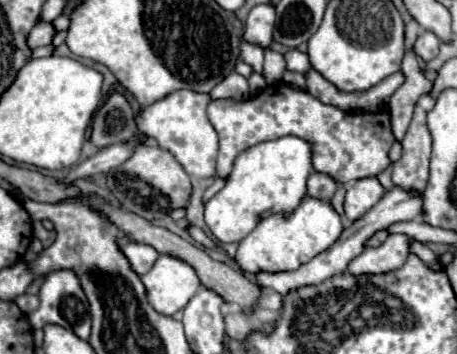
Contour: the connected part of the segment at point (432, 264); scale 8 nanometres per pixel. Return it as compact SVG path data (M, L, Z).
M411 240L411 252L415 254L415 256L419 256L431 270L441 270L439 268L439 262L437 262L437 256L425 246L425 244L421 244L421 242L415 242L415 240Z

